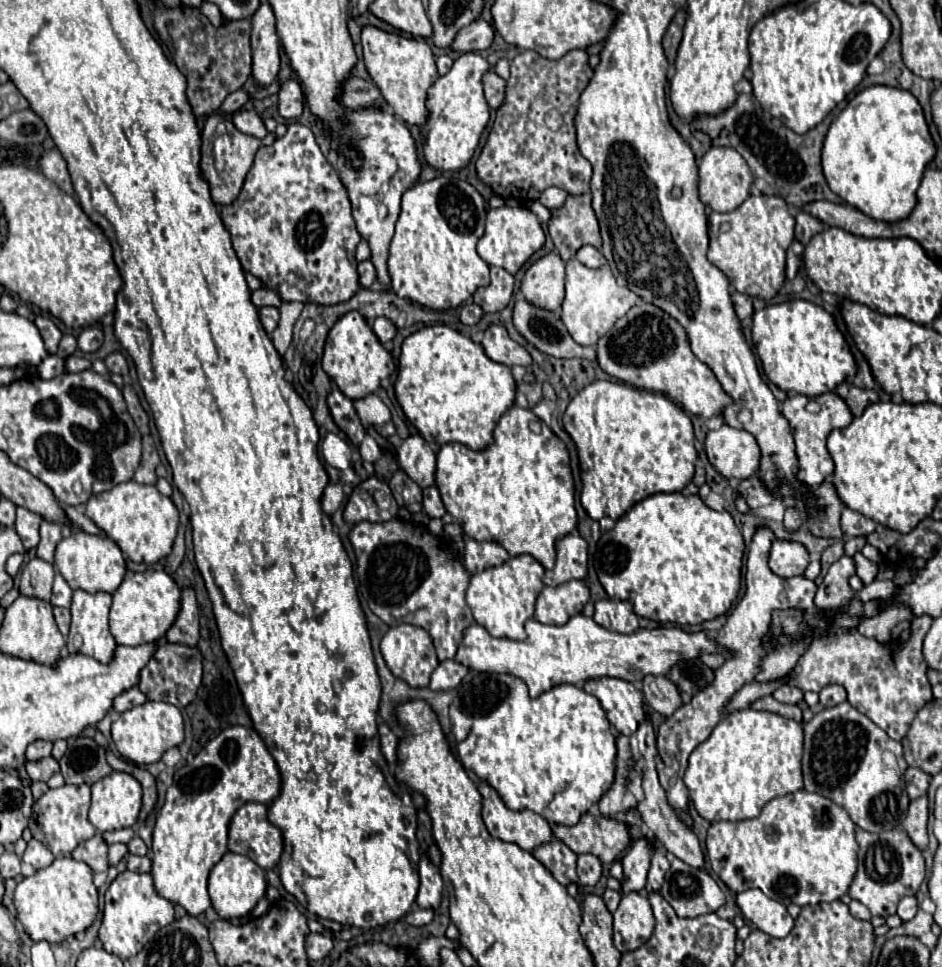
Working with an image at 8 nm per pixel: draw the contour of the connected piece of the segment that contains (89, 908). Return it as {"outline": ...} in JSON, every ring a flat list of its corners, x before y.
{"outline":[[70,856,56,858,50,866,18,882,14,890,14,908,18,920,34,942,46,940,54,944,84,932,92,926,98,914,98,890,92,882,90,866]]}

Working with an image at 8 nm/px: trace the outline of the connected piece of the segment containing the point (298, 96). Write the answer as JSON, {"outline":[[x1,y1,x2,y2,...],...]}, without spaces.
{"outline":[[286,80,280,84,278,92,278,112,282,118,298,118,304,110,304,94,296,80]]}

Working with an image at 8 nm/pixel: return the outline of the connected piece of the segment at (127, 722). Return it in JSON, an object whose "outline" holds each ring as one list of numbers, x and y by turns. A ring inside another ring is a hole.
{"outline":[[148,700,118,716,118,720,112,724,112,740,116,744,116,750,122,754,122,758,126,758,134,764,158,762,168,748,182,744,182,740,184,740,182,714,176,706,172,706,168,702]]}

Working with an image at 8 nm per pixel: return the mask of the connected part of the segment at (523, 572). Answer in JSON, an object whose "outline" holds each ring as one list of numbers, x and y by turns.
{"outline":[[530,554,514,556,502,566,486,568,484,572,474,574,470,578,466,600,476,624,484,626,492,636,498,638,526,640,524,622,534,616,536,596,544,588,542,578,544,578,544,566,538,560,534,560]]}

